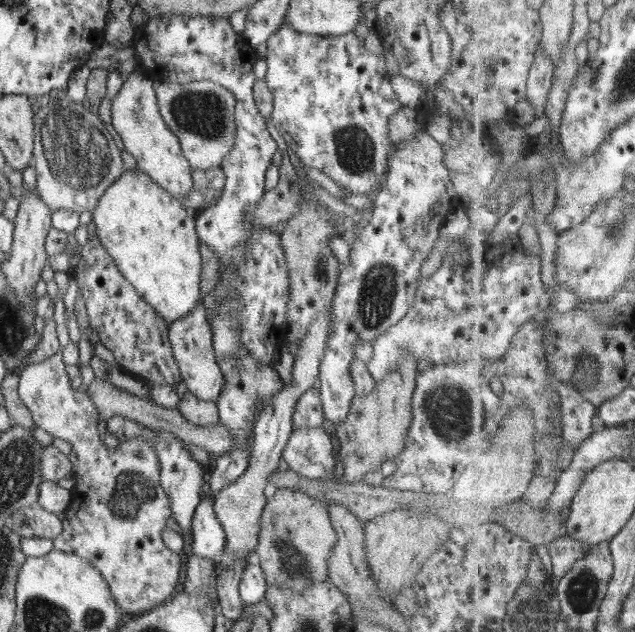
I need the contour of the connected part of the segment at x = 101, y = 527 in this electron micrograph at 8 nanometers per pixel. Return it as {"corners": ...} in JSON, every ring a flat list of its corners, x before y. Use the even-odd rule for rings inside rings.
{"corners":[[60,350,50,358,26,365,18,371,18,392,36,426,46,430,54,438,70,442,78,458,70,472,74,480,72,499,61,515,63,532,53,540,53,549,90,561,101,572,114,600,124,613,128,616,143,614,173,597,182,568,180,555,166,548,161,537,162,531,167,527,166,522,172,518,172,510,170,498,159,483,160,461,153,446,141,438,124,441,115,449,108,449,103,442,103,421,99,418,97,408,88,394,70,380,64,366]]}

